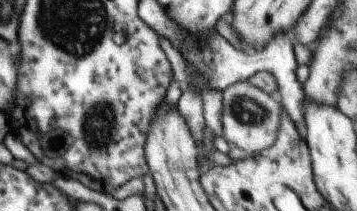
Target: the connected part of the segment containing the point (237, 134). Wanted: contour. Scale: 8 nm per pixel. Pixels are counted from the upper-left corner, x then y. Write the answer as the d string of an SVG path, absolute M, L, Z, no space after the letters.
M242 81L227 86L222 92L222 131L223 138L231 147L237 147L247 155L259 153L269 148L281 126L281 106L278 95L265 94L263 90Z

